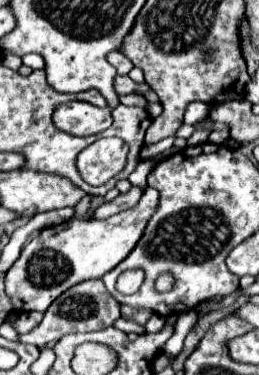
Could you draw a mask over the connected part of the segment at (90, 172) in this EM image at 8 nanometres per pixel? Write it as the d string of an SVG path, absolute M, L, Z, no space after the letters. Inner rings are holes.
M117 137L97 139L79 153L77 171L89 185L101 185L125 167L127 151L125 141Z

